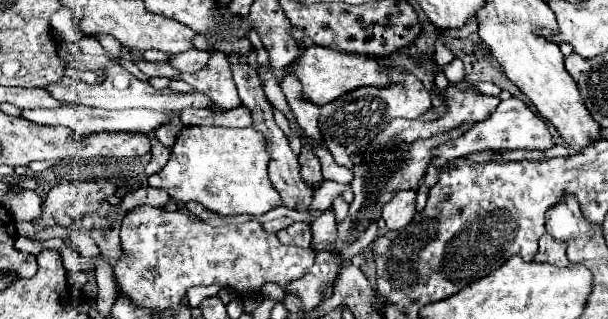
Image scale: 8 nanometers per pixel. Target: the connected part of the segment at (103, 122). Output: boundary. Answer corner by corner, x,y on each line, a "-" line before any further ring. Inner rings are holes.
64,104
60,108
50,110
22,110
22,116
26,120
32,120
36,124
48,124
48,126
66,126
76,134
94,134
94,132
142,132
152,134
158,126
162,126
168,118
164,112
154,112
148,108
128,108
128,110
100,110
90,108
84,104

